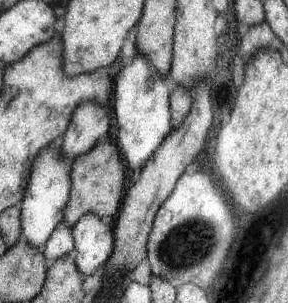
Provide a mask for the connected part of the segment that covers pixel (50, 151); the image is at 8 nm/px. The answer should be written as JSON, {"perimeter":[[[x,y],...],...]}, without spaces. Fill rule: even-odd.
{"perimeter":[[[87,100],[77,107],[79,111],[73,111],[75,123],[71,123],[71,131],[63,137],[63,141],[47,146],[41,154],[35,158],[35,163],[26,187],[26,195],[19,204],[21,207],[22,239],[27,240],[30,246],[42,249],[50,239],[56,227],[64,221],[66,205],[70,201],[71,172],[73,159],[78,155],[89,151],[95,143],[109,131],[111,117],[107,113],[107,106]]]}

